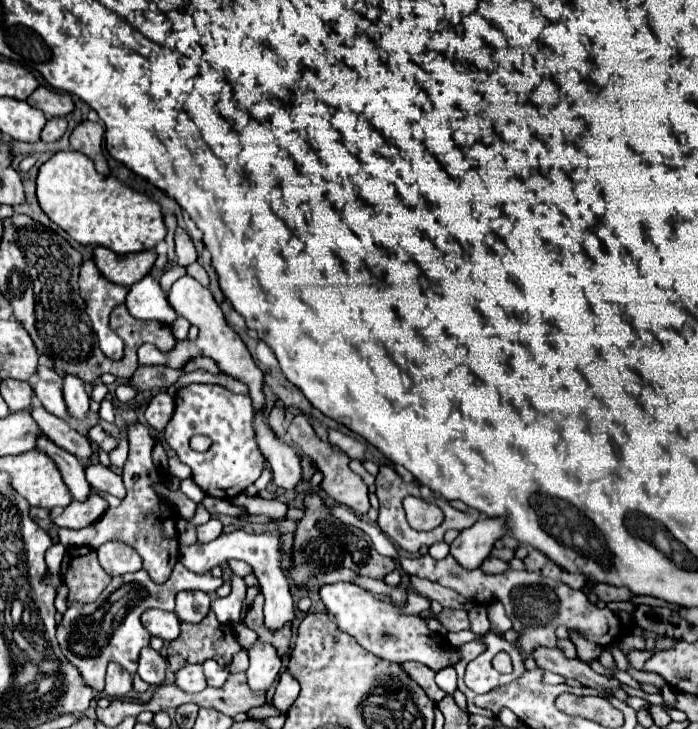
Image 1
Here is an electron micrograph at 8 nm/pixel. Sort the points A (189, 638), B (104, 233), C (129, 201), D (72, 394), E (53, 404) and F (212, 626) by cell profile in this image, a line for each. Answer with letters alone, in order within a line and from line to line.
A F
B C
D
E

